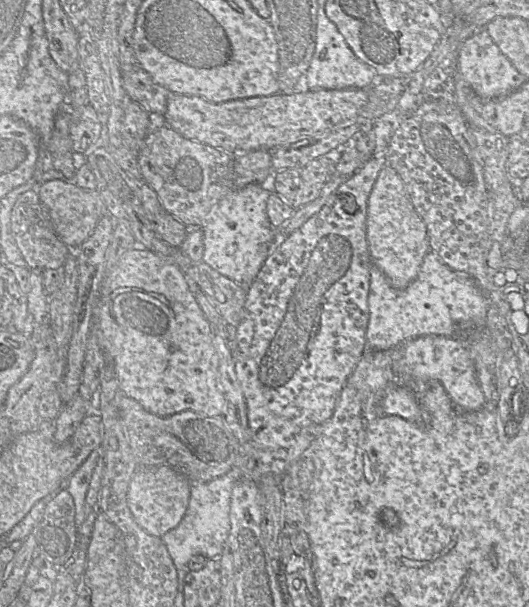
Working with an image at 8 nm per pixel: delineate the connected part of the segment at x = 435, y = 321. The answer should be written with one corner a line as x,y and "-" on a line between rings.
433,250
427,252
417,277
403,290
393,288
384,273
372,264
368,306
366,336
367,350
371,351
388,350
420,336
464,336
486,327
485,294
469,274
452,270

